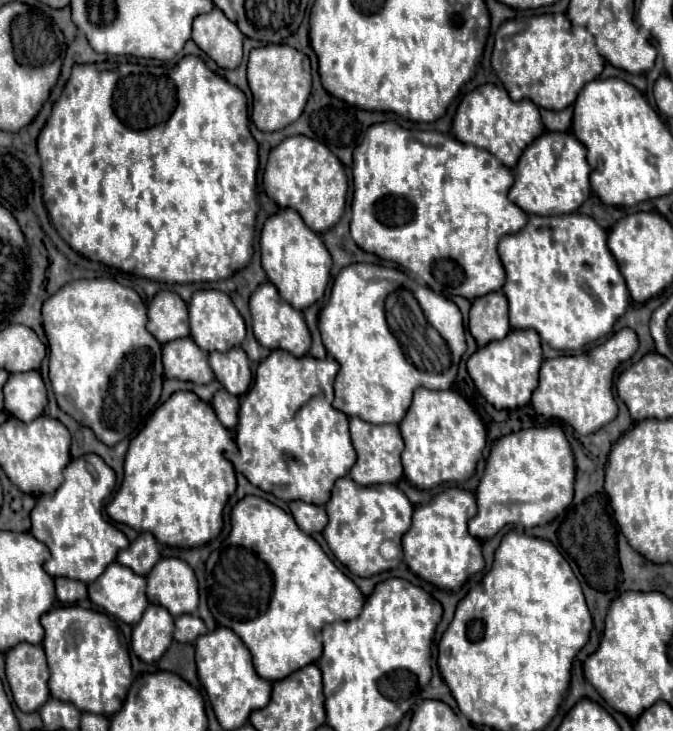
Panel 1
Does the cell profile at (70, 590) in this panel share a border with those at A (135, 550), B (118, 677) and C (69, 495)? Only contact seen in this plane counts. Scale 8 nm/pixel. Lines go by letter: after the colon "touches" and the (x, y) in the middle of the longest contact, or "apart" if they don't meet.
A: apart
B: touches (66, 603)
C: touches (72, 578)

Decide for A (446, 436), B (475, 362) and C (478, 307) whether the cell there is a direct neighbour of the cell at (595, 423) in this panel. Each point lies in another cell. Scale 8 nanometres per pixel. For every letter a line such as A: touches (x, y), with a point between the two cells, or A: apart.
A: apart
B: touches (537, 380)
C: apart

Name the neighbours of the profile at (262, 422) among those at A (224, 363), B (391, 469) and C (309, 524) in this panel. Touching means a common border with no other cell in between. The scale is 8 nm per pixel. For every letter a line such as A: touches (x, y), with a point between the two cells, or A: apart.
A: touches (249, 388)
B: touches (353, 446)
C: touches (307, 502)

